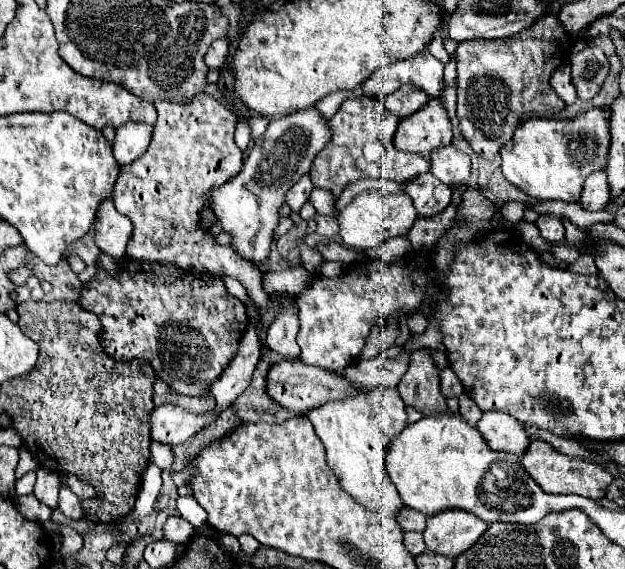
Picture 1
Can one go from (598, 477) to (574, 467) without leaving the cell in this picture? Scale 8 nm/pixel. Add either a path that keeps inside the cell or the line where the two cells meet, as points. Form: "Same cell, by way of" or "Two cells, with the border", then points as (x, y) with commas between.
Same cell, by way of (586, 469)

